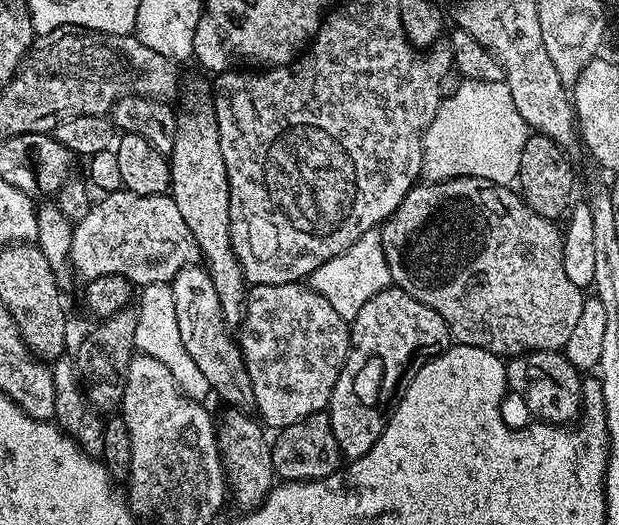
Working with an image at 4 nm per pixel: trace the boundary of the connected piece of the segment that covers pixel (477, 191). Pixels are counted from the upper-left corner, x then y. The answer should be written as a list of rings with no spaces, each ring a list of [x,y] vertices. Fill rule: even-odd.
[[[466,177],[447,178],[441,182],[421,181],[413,186],[412,191],[402,200],[402,204],[398,204],[392,217],[379,227],[378,233],[393,283],[402,292],[414,296],[414,300],[434,308],[434,312],[438,312],[438,316],[446,320],[449,335],[461,346],[482,348],[501,356],[515,356],[525,351],[531,352],[543,343],[540,341],[548,334],[544,326],[571,328],[574,324],[578,324],[578,316],[582,316],[582,304],[586,294],[581,287],[576,286],[566,277],[566,268],[562,264],[564,236],[561,227],[553,219],[538,216],[538,212],[530,209],[523,197],[508,186],[495,186],[490,180]]]

